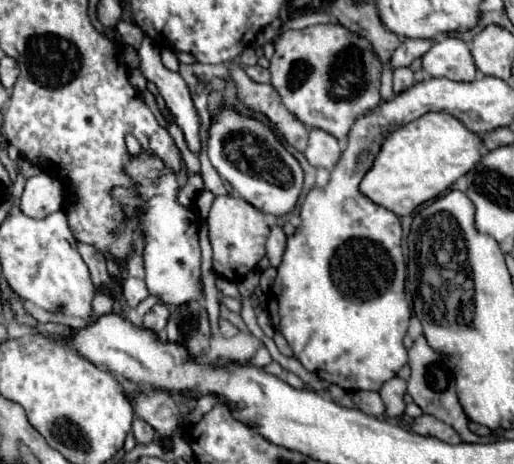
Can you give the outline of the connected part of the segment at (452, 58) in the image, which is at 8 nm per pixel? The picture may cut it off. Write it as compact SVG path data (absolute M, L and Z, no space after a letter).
M447 37L445 41L435 43L421 61L431 77L447 77L453 81L473 81L477 77L469 45L457 37Z

